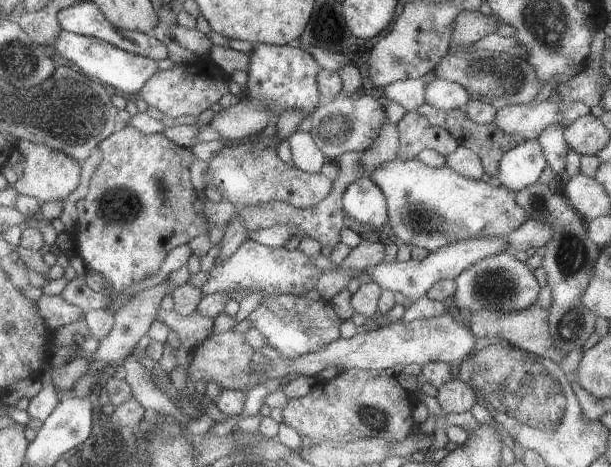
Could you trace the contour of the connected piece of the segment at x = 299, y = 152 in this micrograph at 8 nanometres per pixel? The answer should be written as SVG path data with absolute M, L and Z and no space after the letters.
M297 130L292 135L288 135L284 141L288 142L292 161L297 169L310 174L320 172L320 168L327 158L316 147L309 132L303 133Z

